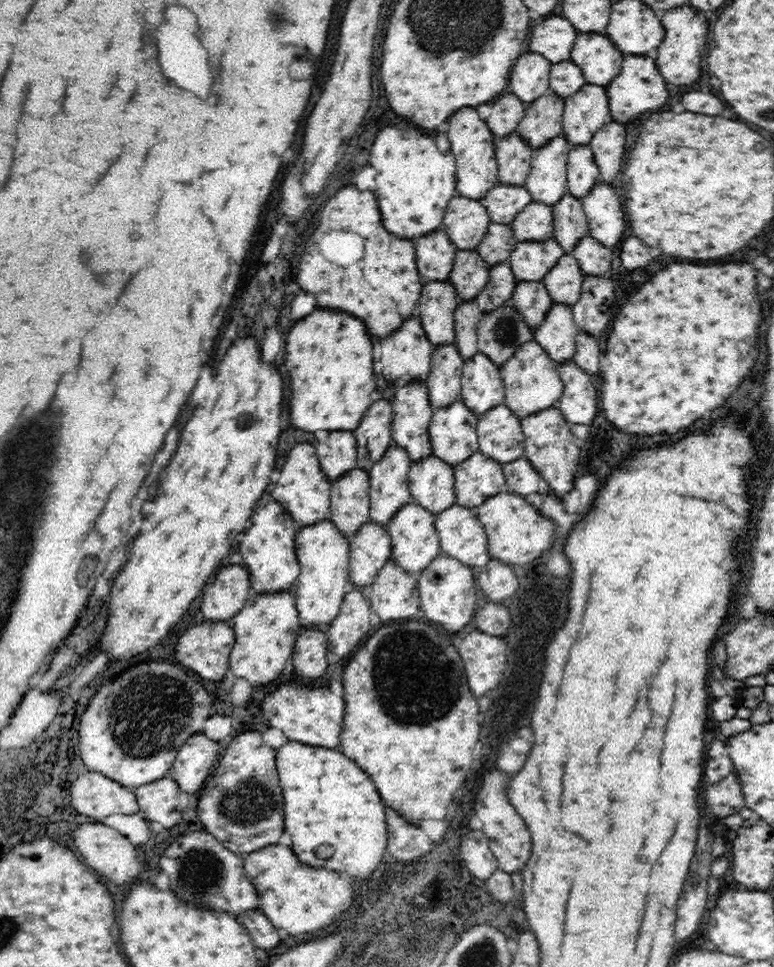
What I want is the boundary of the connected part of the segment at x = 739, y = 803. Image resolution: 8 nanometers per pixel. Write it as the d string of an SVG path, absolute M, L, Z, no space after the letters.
M732 772L718 783L708 785L704 790L704 804L710 821L720 821L726 816L738 815L745 808L742 788Z

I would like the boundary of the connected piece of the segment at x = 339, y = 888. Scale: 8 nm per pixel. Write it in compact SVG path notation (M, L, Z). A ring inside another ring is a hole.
M277 843L256 852L241 854L241 857L244 872L258 895L261 911L267 915L270 923L274 924L276 929L286 928L289 935L298 936L300 940L310 938L312 934L320 934L322 930L336 924L352 904L352 886L348 882L350 879L328 868L314 868L302 863L291 846L280 846Z

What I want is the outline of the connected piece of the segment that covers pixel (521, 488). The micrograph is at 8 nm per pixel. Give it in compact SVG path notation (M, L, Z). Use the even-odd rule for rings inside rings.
M524 456L504 463L502 470L506 482L512 486L514 493L525 497L538 492L538 482L542 475L532 466L532 463L528 462L528 457Z

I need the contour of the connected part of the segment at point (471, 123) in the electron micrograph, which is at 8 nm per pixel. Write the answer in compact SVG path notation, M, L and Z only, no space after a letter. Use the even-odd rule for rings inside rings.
M462 107L457 110L446 122L444 130L456 159L457 194L482 200L485 192L499 182L494 133L490 132L486 120L480 117L477 107Z

